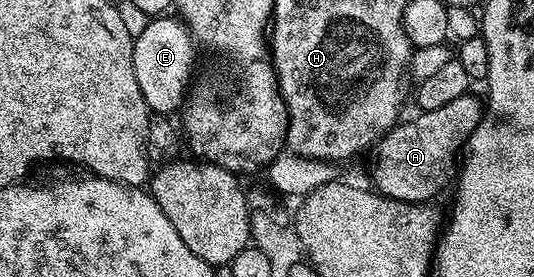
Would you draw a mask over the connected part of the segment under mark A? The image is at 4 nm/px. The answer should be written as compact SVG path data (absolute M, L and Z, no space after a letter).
M474 94L456 98L438 110L419 112L412 120L404 119L390 128L374 145L375 161L369 169L374 191L397 202L427 204L457 176L457 157L483 117L484 105Z

